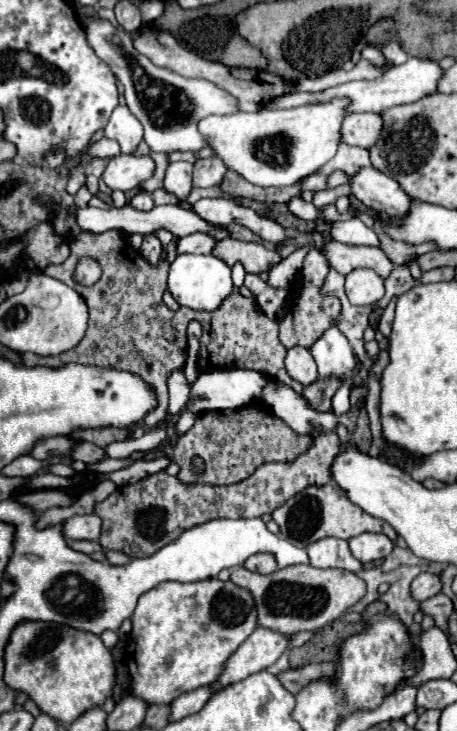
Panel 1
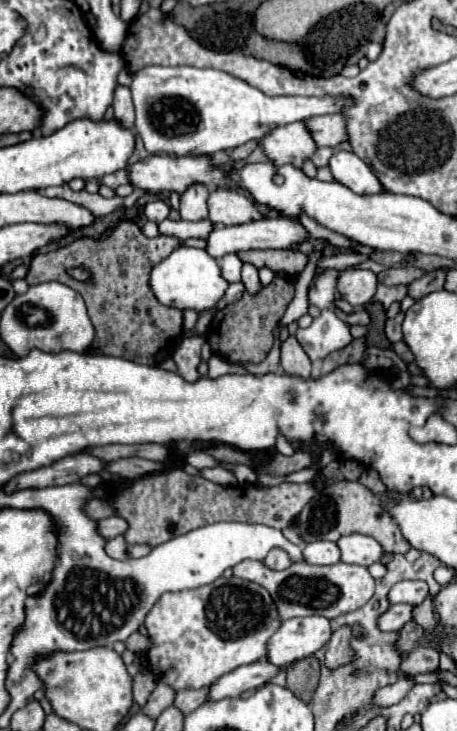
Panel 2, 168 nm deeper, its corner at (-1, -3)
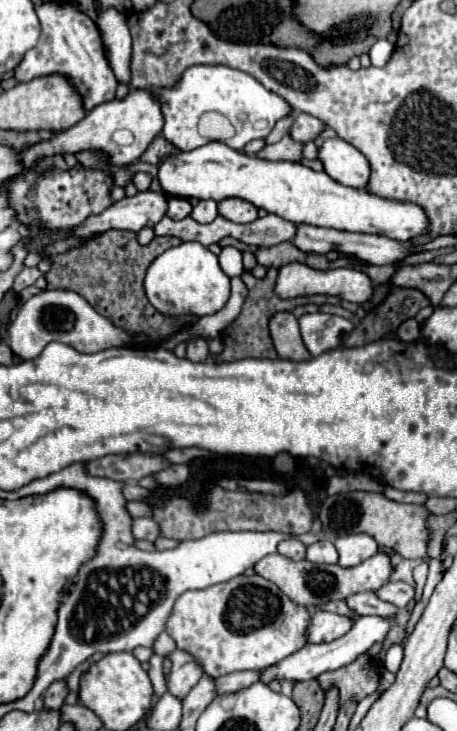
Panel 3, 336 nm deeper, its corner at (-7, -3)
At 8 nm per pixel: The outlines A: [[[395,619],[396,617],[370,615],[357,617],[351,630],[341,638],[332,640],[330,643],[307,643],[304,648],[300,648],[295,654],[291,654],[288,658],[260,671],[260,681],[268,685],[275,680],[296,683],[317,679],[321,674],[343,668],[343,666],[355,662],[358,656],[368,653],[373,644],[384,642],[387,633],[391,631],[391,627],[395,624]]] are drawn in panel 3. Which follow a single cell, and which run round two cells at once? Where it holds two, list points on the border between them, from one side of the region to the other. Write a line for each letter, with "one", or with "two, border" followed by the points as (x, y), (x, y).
A: one

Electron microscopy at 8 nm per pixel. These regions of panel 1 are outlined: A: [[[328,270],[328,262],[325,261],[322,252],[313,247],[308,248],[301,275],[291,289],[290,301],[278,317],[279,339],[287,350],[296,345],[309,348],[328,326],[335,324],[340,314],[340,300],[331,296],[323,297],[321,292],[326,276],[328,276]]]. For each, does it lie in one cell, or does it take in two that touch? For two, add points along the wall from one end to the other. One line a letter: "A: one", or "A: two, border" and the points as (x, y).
A: one

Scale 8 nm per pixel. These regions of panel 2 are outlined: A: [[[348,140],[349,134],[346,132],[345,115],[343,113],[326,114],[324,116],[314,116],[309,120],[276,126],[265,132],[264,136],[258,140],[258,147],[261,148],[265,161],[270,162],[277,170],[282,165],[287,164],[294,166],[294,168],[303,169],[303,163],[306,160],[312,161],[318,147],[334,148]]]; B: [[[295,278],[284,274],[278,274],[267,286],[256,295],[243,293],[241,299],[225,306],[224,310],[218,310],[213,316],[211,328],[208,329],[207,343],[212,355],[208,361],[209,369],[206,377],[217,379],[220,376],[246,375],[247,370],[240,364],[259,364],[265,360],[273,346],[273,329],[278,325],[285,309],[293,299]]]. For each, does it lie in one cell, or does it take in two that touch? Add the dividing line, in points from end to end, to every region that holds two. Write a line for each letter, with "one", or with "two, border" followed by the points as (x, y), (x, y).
A: two, border (304, 121), (312, 139), (318, 146)
B: two, border (212, 353), (218, 354), (229, 362), (239, 364)

